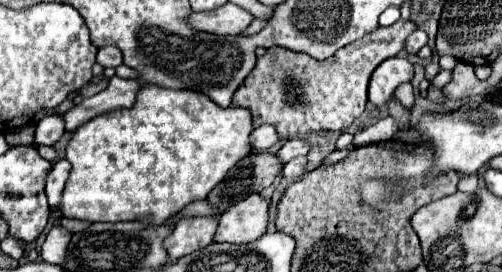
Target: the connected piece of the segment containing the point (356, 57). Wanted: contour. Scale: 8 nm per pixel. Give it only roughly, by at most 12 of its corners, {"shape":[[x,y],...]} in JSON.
{"shape":[[397,20],[327,60],[281,46],[233,104],[283,140],[345,130],[373,70],[403,52]]}

